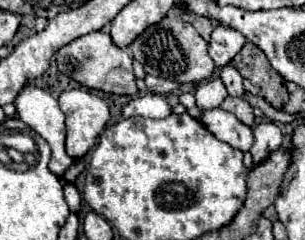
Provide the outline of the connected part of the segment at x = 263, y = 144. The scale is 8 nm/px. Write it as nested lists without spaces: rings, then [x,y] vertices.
[[[260,122],[252,126],[254,132],[254,146],[250,148],[254,156],[254,164],[262,162],[270,152],[278,150],[282,144],[282,132],[274,122]]]

